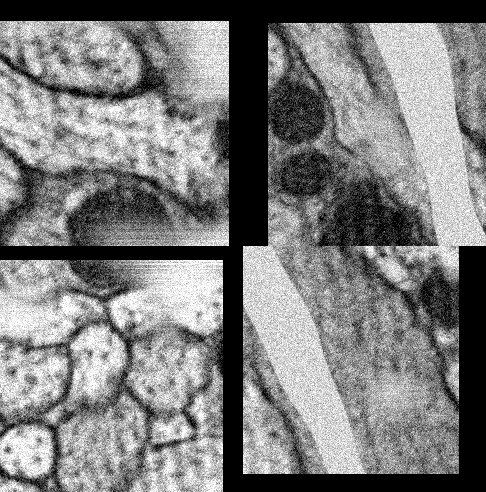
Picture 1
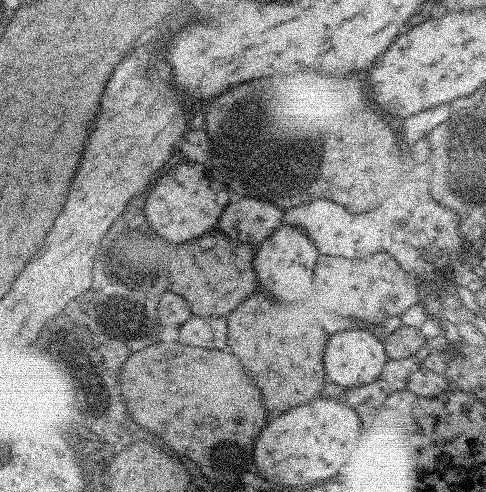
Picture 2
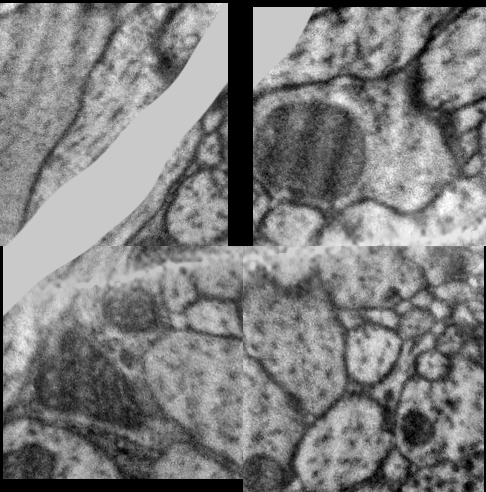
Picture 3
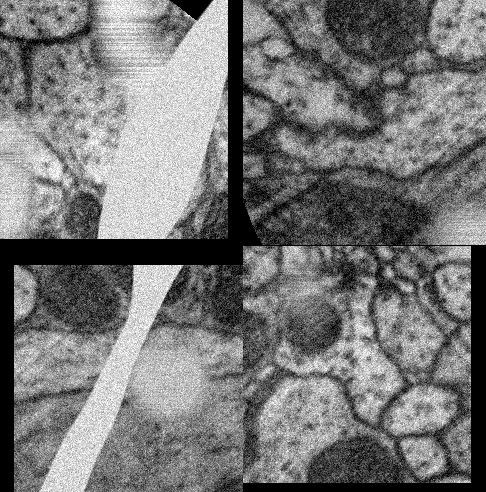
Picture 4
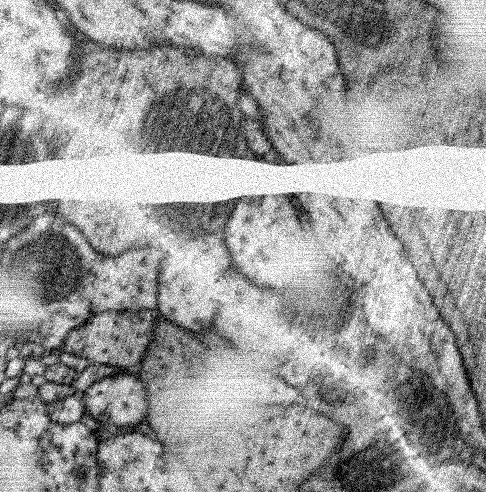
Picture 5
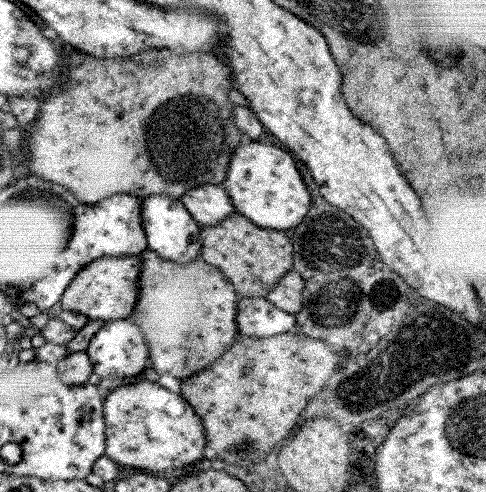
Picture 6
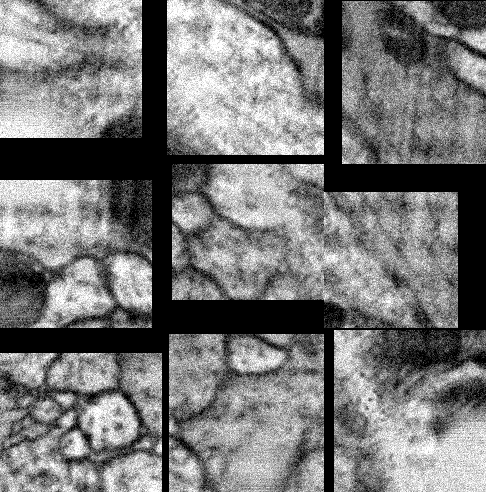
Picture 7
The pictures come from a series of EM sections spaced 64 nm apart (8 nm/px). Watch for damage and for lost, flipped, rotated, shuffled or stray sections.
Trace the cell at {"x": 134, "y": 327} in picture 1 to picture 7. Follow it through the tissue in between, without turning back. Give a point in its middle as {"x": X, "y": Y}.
{"x": 190, "y": 212}

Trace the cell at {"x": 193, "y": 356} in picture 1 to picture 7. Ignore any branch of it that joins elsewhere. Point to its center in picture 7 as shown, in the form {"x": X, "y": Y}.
{"x": 241, "y": 261}

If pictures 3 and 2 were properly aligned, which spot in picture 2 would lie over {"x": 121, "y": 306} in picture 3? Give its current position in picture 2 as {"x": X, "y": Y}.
{"x": 117, "y": 315}

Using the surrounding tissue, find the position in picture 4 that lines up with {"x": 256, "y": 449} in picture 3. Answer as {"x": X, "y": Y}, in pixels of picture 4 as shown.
{"x": 99, "y": 72}

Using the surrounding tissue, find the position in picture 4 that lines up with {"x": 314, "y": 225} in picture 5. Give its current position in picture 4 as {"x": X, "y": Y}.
{"x": 18, "y": 332}

